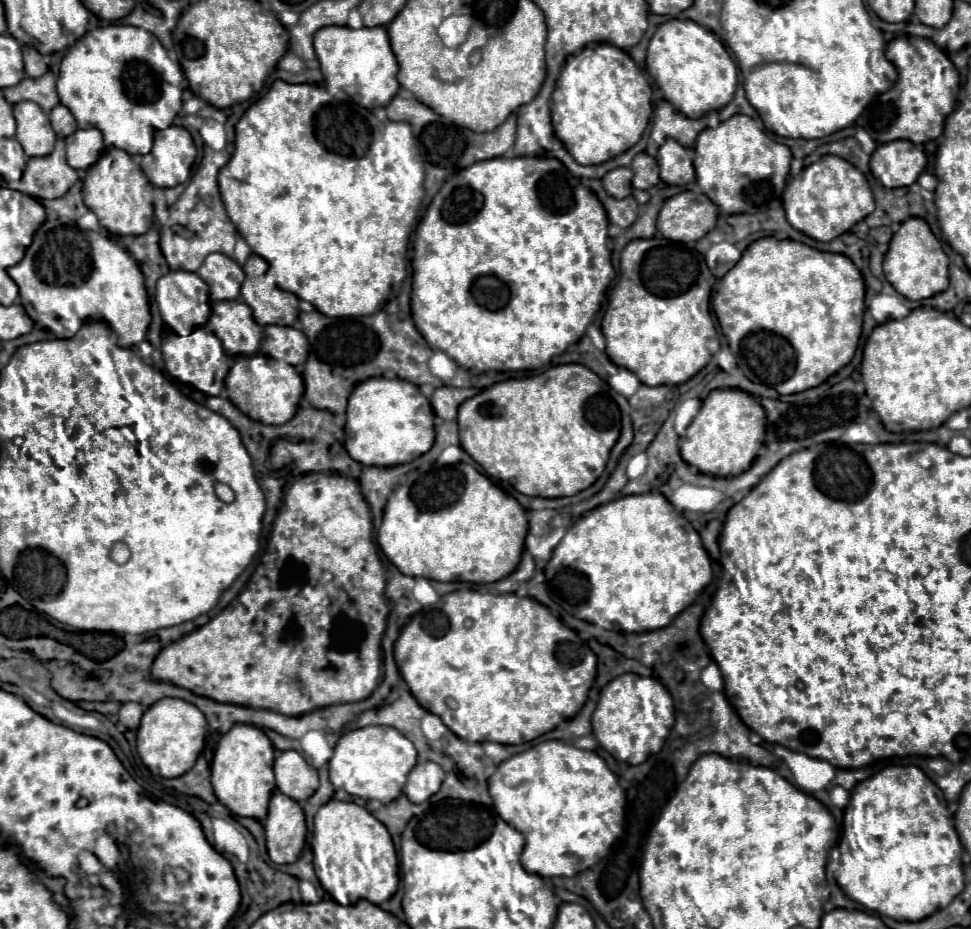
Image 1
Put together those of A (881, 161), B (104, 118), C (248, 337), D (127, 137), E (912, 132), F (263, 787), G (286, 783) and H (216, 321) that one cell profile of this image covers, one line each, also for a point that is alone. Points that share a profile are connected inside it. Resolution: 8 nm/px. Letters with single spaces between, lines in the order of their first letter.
A
B D
C H
E
F
G

